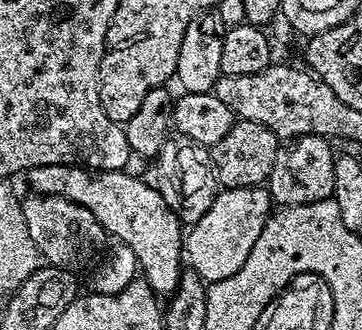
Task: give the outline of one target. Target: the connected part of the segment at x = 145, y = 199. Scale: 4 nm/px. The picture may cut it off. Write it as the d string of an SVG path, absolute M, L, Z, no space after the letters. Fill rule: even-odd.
M38 166L26 171L25 178L31 181L30 189L37 194L60 194L62 198L73 200L78 206L89 208L93 216L103 225L108 235L118 241L129 244L133 248L133 256L137 256L142 281L147 282L160 296L175 293L179 283L179 275L185 269L185 230L181 228L181 219L169 208L152 183L143 178L129 176L124 170L89 170L85 166Z

